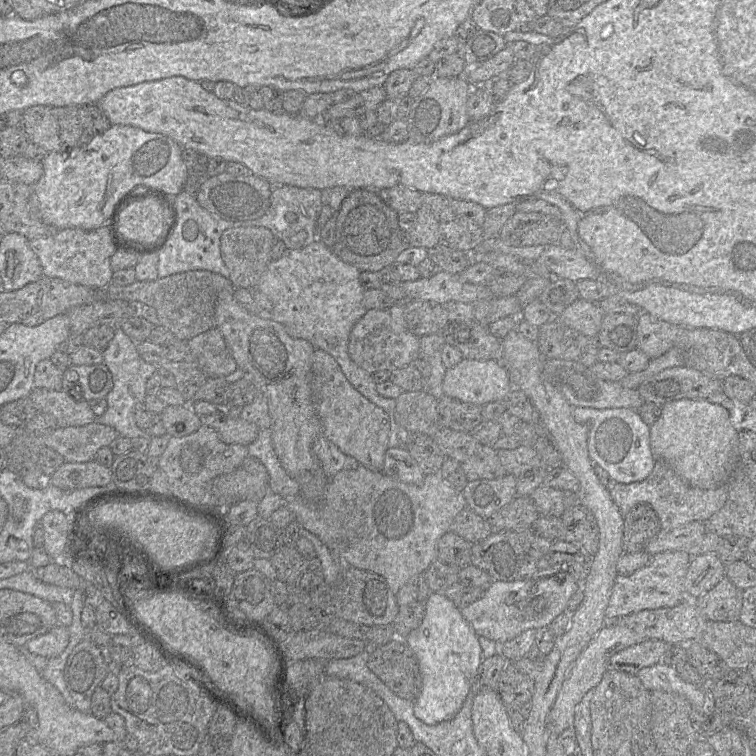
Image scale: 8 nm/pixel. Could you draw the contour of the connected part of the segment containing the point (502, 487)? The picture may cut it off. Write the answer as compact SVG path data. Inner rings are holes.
M511 474L498 479L469 481L462 489L466 507L487 519L517 496L516 483L517 477Z

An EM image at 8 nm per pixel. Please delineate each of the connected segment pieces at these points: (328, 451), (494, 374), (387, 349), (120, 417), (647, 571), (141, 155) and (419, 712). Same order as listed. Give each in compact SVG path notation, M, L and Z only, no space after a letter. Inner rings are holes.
M323 435L316 438L312 448L328 478L332 478L339 471L353 470L360 465L356 459L342 453L335 444Z
M463 358L455 366L446 369L443 394L457 400L483 406L494 401L505 401L512 391L509 373L501 361L470 360Z
M404 305L388 309L369 309L351 329L348 342L350 358L369 374L394 371L412 365L418 356L420 338L412 334L404 319Z
M120 328L115 329L115 334L107 348L102 352L104 364L109 369L113 387L107 394L107 408L103 415L96 417L96 422L104 424L115 429L119 436L129 439L145 437L149 440L151 437L140 429L134 418L134 406L137 403L143 403L146 397L146 382L157 372L158 367L144 361L139 355L136 343L134 343Z
M665 551L652 555L650 561L630 575L617 575L605 611L606 621L644 610L673 607L686 600L685 576L692 556L684 551Z
M111 125L84 146L67 152L46 154L42 160L43 175L32 187L30 210L53 230L94 230L100 227L106 229L117 204L137 187L145 185L173 196L183 190L190 169L183 162L181 151L179 144L163 134L146 132L128 125Z
M431 592L424 602L425 614L420 625L412 630L404 641L414 652L420 673L422 686L414 701L414 715L427 725L436 725L444 720L452 719L461 709L474 679L479 675L483 661L478 635L463 618L461 607L441 592Z

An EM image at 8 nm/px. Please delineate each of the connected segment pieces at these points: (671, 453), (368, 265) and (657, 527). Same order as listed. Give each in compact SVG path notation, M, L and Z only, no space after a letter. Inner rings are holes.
M680 399L661 406L659 419L650 426L650 448L656 460L663 460L688 484L701 489L724 484L739 461L738 431L731 424L729 412L706 399Z
M350 189L336 213L336 242L331 250L360 272L378 272L394 265L398 255L409 246L407 234L399 226L396 210L384 202L378 191Z
M639 503L623 516L624 552L644 550L646 544L661 530L660 520L647 503Z

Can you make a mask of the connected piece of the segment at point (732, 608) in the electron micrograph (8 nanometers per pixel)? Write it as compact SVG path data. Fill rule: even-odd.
M725 575L713 588L705 592L697 599L689 599L694 601L698 610L702 614L702 616L708 621L737 621L739 620L739 616L742 609L742 601L743 601L743 590L736 587Z

